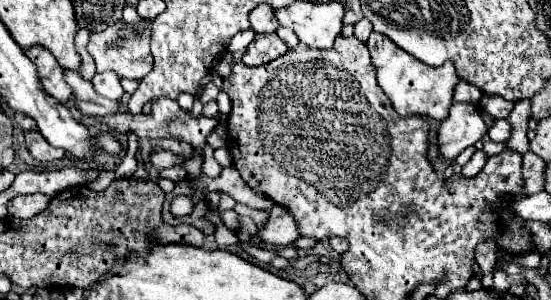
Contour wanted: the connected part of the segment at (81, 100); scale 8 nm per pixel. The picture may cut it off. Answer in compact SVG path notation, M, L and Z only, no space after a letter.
M64 71L64 77L68 85L72 87L72 99L76 101L76 109L84 115L92 117L102 117L102 115L112 115L118 113L118 101L110 101L102 95L98 95L92 87L90 81L80 79L76 71Z

